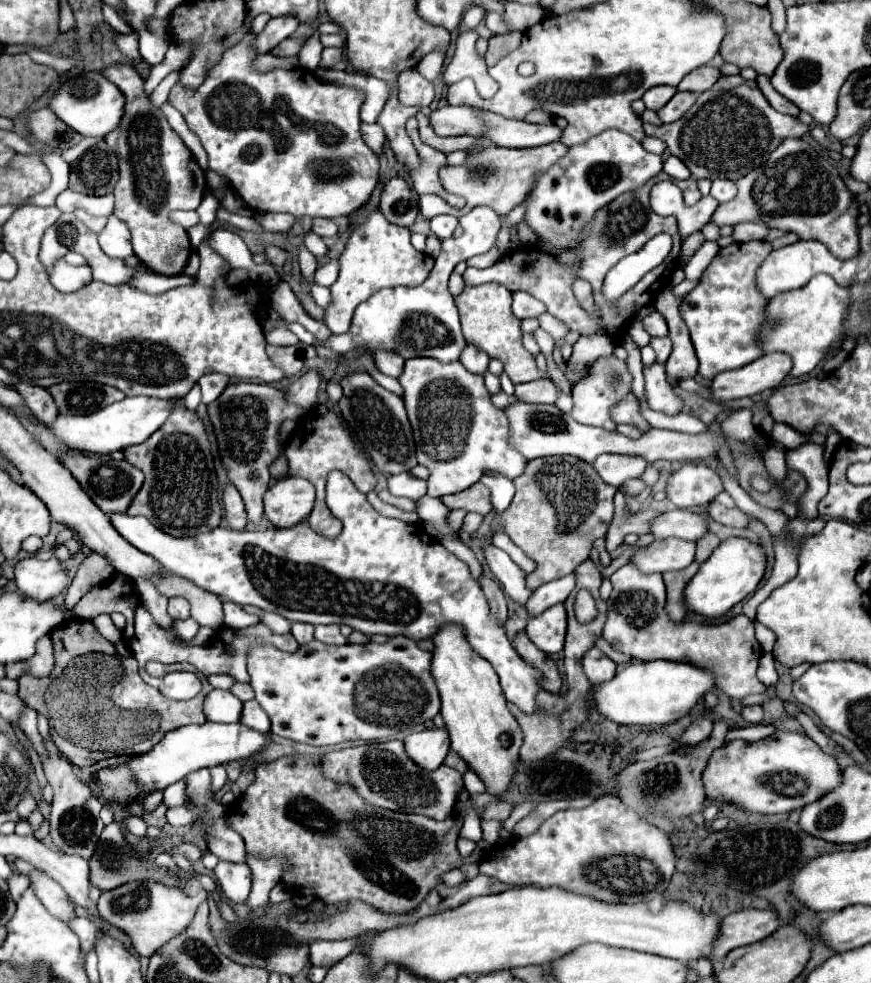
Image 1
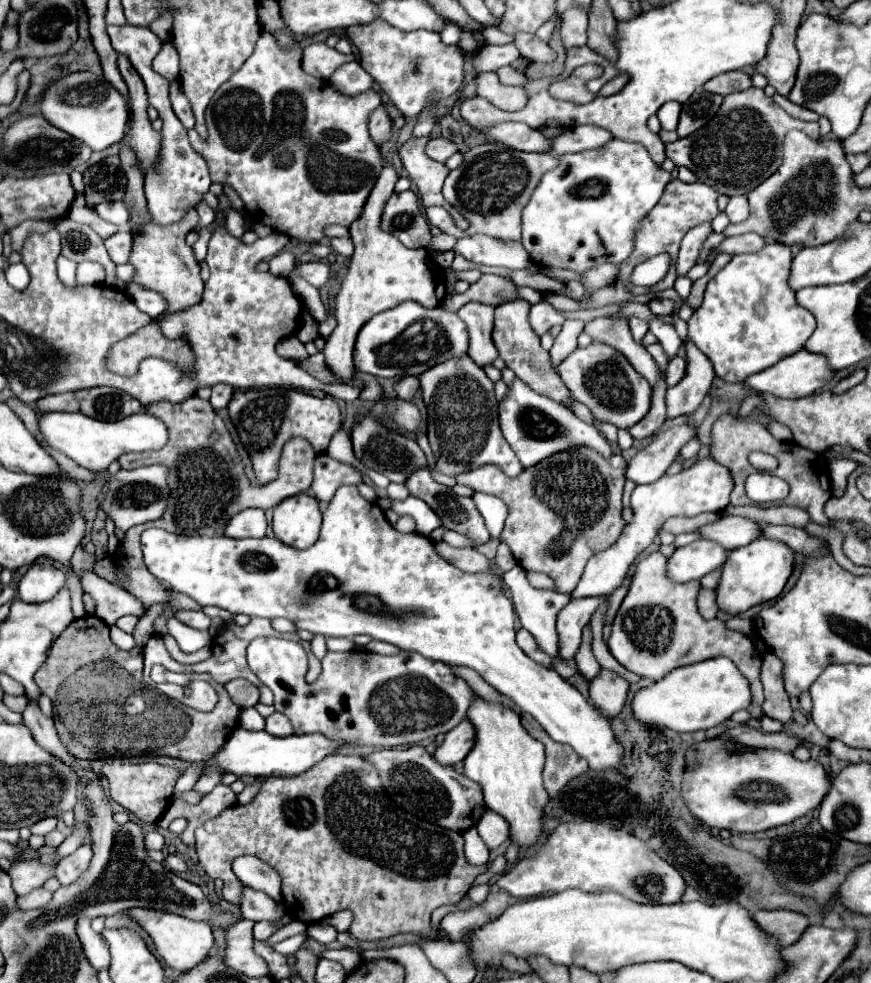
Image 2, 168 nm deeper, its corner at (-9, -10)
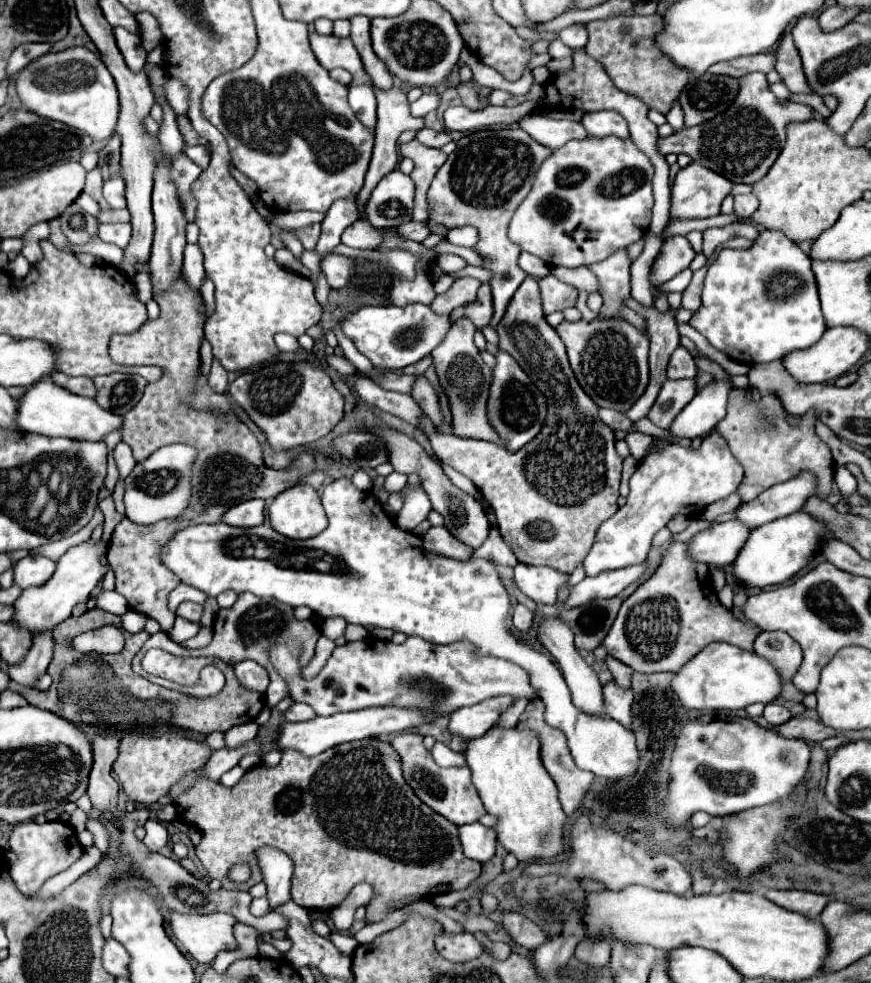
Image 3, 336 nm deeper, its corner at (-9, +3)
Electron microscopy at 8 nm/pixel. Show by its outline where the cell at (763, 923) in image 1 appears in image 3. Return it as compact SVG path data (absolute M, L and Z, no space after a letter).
M770 889L766 893L766 899L774 901L776 905L790 909L790 911L800 911L802 915L810 915L812 919L818 919L826 903L830 901L830 895L820 895L820 893L810 893L810 891L778 891Z

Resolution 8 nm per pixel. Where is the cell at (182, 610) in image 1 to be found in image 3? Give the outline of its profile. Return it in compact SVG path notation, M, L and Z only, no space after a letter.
M182 603L178 609L176 609L176 615L192 621L192 623L200 623L200 617L202 617L202 605L198 603Z

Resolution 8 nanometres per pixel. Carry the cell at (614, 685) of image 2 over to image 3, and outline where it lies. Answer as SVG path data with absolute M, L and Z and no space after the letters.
M614 681L604 685L604 713L606 717L632 729L632 691L616 687Z

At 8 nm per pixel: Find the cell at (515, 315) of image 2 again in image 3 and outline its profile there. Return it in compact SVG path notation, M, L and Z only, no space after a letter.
M526 277L524 283L518 287L496 331L500 337L500 349L508 351L520 363L520 367L524 367L526 375L548 401L548 415L542 425L542 431L532 439L532 443L526 443L516 453L504 451L498 443L458 437L454 433L434 431L430 435L430 443L442 463L450 465L478 487L484 501L492 507L496 515L496 525L500 529L504 543L512 549L520 563L536 567L548 565L572 573L586 559L598 527L618 511L622 459L614 447L614 431L600 421L598 405L578 385L570 369L562 339L544 319L540 289L534 277Z

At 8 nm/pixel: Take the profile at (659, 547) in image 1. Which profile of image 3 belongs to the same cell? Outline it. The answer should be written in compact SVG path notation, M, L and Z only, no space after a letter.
M734 519L734 521L718 523L712 529L700 531L688 543L688 547L694 559L726 567L736 561L748 535L750 535L750 529L742 521Z

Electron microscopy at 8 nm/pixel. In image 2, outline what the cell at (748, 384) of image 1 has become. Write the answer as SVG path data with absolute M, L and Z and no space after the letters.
M800 350L800 352L780 360L778 364L770 366L768 370L748 376L748 380L744 380L744 386L748 390L754 390L756 394L774 394L778 398L800 398L800 396L810 396L812 392L818 392L820 388L824 388L832 380L832 376L834 376L834 372L828 368L828 364L824 362L822 356Z

